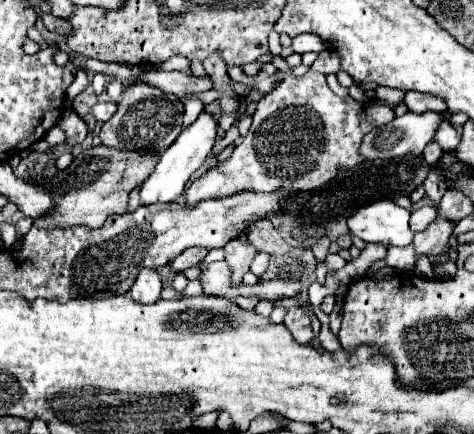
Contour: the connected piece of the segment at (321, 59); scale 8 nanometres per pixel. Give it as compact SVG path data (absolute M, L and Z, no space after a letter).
M324 50L324 52L318 54L316 62L312 64L312 70L314 70L314 72L322 72L322 74L336 74L336 72L340 70L338 64L340 64L340 60L338 60L336 52Z

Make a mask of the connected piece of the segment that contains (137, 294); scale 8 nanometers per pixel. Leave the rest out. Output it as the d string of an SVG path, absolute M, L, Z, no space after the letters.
M144 268L138 274L134 286L130 288L130 296L140 304L154 304L160 298L160 290L162 290L160 274Z

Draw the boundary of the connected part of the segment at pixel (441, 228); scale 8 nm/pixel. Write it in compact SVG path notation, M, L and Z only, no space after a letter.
M440 216L430 224L430 228L418 232L414 236L414 250L416 250L416 258L420 256L438 256L442 254L444 246L448 244L450 236L452 236L454 224L448 224L448 220L440 220Z

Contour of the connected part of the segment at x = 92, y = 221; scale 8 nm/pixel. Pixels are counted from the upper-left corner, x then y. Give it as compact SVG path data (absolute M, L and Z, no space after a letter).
M94 146L84 150L72 160L68 168L36 182L36 186L42 186L52 196L54 208L44 216L34 218L34 226L46 230L70 226L100 228L106 216L126 212L130 190L150 176L156 162L158 156L136 156L136 152L132 152L132 156L124 156L124 152L108 146Z

